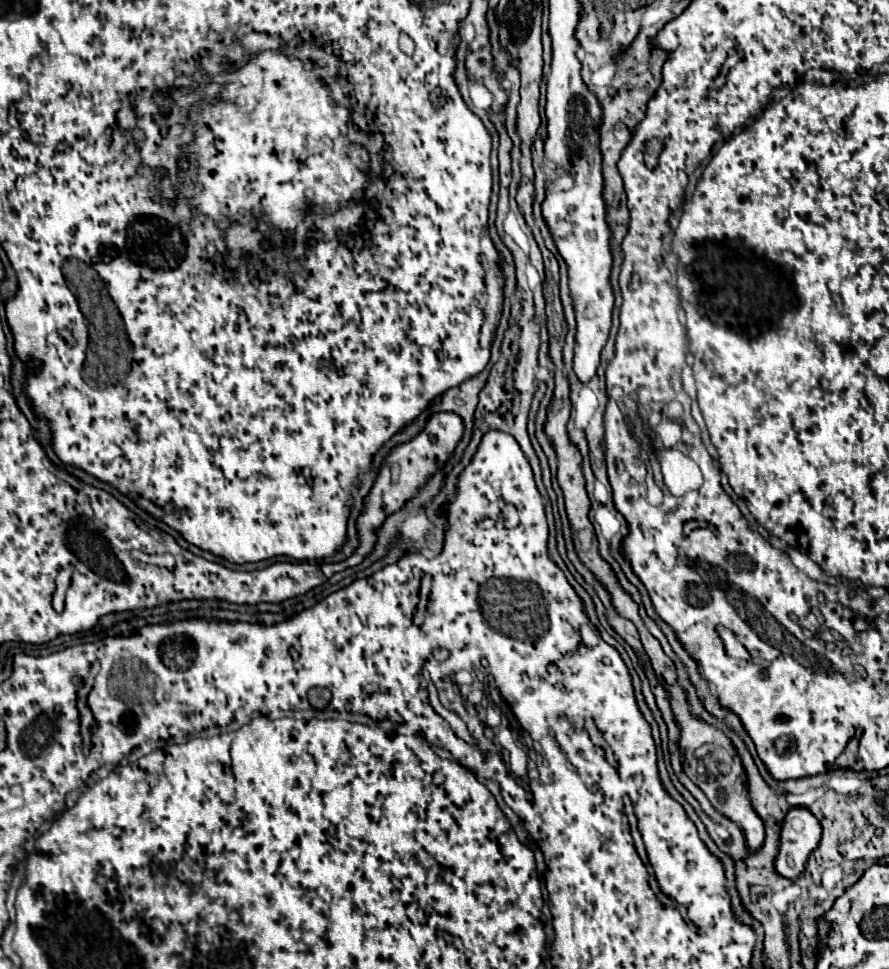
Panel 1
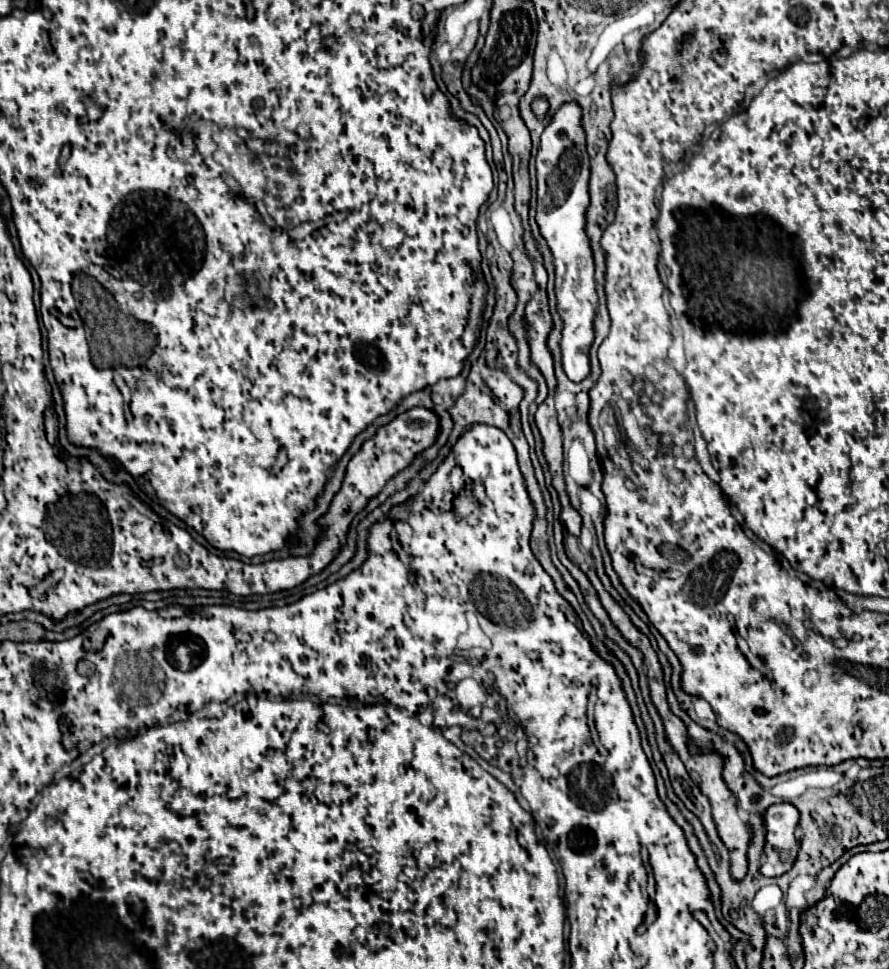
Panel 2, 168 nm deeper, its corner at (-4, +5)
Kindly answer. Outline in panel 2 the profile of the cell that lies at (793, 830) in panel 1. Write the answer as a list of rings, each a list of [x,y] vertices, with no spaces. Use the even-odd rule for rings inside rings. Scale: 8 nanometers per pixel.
[[[777,803],[767,807],[763,815],[765,823],[765,861],[759,873],[765,877],[779,877],[791,869],[795,855],[799,851],[799,841],[795,839],[795,827],[799,821],[799,811],[791,803]]]

